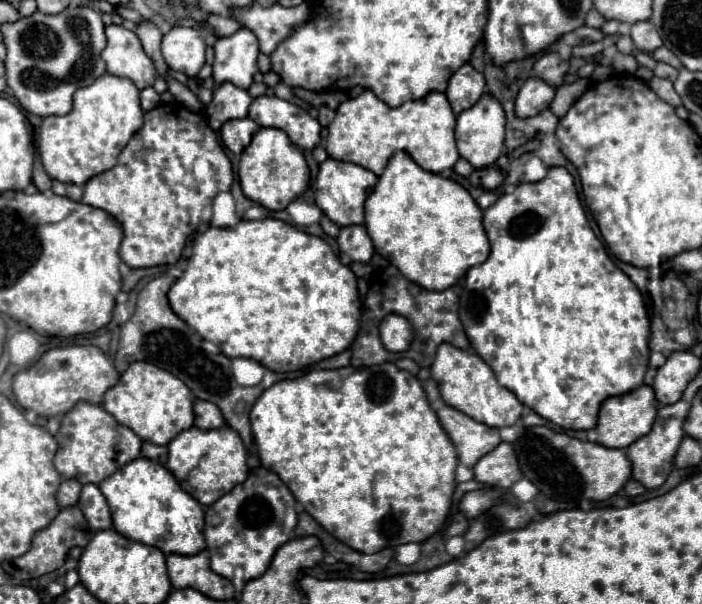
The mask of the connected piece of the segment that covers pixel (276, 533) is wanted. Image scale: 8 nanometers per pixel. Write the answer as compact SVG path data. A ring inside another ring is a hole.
M264 466L252 470L250 476L246 478L246 482L238 484L234 490L230 490L230 494L224 494L222 498L218 498L218 502L214 502L212 506L206 508L204 538L208 544L212 570L216 574L232 580L234 570L240 566L240 568L244 568L244 580L246 582L262 576L266 572L266 566L270 564L270 558L278 550L278 546L282 546L288 538L294 536L292 532L296 528L296 522L298 522L298 514L296 514L294 504L296 504L296 500L294 500L292 492L272 470L268 470Z

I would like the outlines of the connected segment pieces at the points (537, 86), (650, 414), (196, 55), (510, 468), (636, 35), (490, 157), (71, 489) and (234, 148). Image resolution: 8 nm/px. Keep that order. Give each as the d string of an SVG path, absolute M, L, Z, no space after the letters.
M528 78L522 86L522 90L518 92L516 98L516 114L520 118L530 118L542 110L546 110L552 102L556 94L556 86L544 82L542 78Z
M640 386L630 394L606 398L606 402L602 402L600 406L600 416L596 424L596 434L598 434L596 442L606 448L626 448L650 432L656 412L658 412L658 404L654 398L654 390L650 386Z
M174 26L162 38L162 56L172 70L194 78L204 64L204 34L200 28Z
M502 442L490 454L480 458L474 466L474 476L478 482L500 490L508 490L514 482L518 482L522 478L522 470L518 466L512 444Z
M648 20L646 22L634 22L630 36L632 36L636 48L642 52L654 52L658 46L662 46L660 34L656 32L654 24Z
M482 94L482 98L470 110L464 110L458 116L456 144L458 144L460 156L466 158L474 168L492 166L504 148L504 124L506 124L506 116L504 116L502 104L494 96Z
M74 478L62 480L60 490L58 490L58 502L60 502L60 506L62 506L62 508L66 508L66 506L74 506L74 504L78 502L78 498L80 498L82 484L80 484L78 480L76 480L74 484L70 484L70 482L74 482Z
M240 118L240 120L230 120L220 128L220 136L222 142L226 144L226 148L234 154L240 154L248 144L250 138L254 136L254 132L260 126L252 120L252 118Z

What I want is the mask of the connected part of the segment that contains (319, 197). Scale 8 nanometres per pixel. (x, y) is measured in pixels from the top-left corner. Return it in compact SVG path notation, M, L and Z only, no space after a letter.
M326 158L320 164L318 176L312 184L314 200L318 208L338 226L352 226L352 224L364 224L364 200L368 198L370 190L374 188L378 176L358 164L342 162L334 158Z

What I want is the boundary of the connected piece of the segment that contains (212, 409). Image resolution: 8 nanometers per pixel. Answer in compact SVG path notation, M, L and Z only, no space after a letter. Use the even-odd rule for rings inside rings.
M196 400L194 402L194 426L202 428L202 430L210 430L210 428L220 428L224 424L222 412L216 404L208 402L208 400Z

